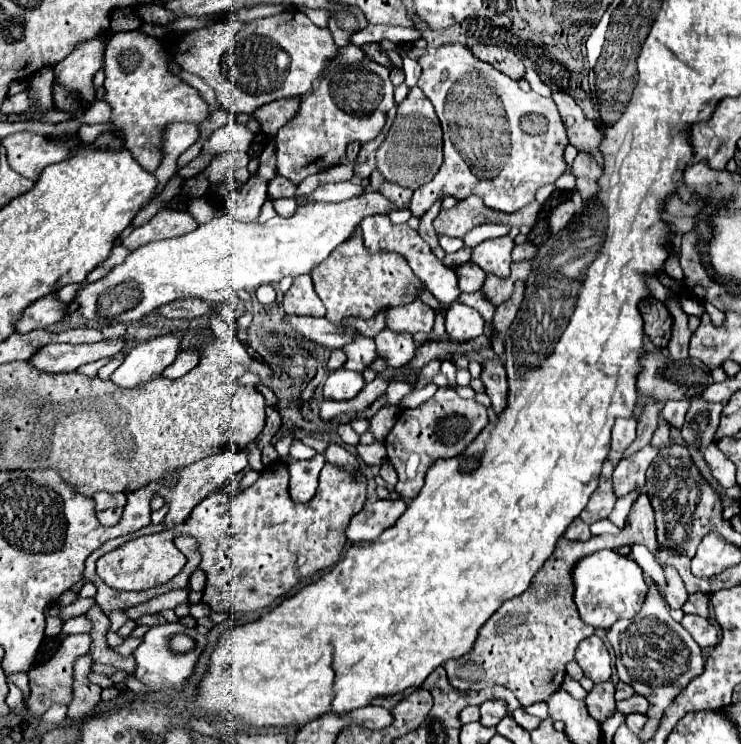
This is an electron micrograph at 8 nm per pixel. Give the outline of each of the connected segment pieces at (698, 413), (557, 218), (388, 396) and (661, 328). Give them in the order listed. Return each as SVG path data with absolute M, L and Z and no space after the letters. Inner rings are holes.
M704 399L692 401L686 423L682 427L682 437L688 445L710 445L712 437L716 433L716 425L720 421L722 405L720 403L708 403Z
M567 200L559 204L556 209L550 211L550 231L552 233L558 233L576 213L576 207L571 200Z
M392 383L392 385L388 385L388 389L386 389L386 393L384 393L386 405L398 405L400 399L402 399L410 389L412 389L412 385L408 385L408 383Z
M650 297L650 303L640 303L640 313L644 319L644 331L650 337L650 341L656 347L666 347L672 333L672 315L668 307Z

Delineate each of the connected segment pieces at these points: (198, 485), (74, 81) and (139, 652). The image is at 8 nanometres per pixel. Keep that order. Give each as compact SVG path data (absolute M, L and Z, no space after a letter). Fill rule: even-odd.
M224 451L220 455L212 455L208 459L202 459L202 461L196 461L196 463L190 463L186 467L182 467L180 471L176 471L176 483L174 485L164 485L158 495L164 499L164 503L168 505L168 513L166 513L166 519L164 523L160 525L148 525L144 529L138 529L136 533L130 533L132 539L140 537L140 535L150 535L150 533L160 533L160 531L166 531L166 529L172 529L180 523L186 521L186 517L192 513L192 509L204 499L208 497L216 487L220 487L224 481L228 481L230 477L234 477L236 473L244 471L248 467L248 451Z
M98 37L86 41L84 45L78 45L72 55L54 65L56 83L66 87L72 97L88 99L90 95L94 95L92 77L98 69L102 69L102 57L104 41L100 41Z
M164 623L158 627L152 627L146 635L144 635L144 643L134 651L136 657L136 679L140 679L144 685L152 685L152 691L170 691L170 689L178 689L182 691L182 687L186 685L186 681L190 679L190 675L196 669L196 661L202 655L206 647L206 637L200 635L196 629L188 629L180 623ZM176 633L186 633L188 637L192 637L196 641L196 647L190 653L174 653L170 649L170 637ZM160 645L160 647L158 647Z

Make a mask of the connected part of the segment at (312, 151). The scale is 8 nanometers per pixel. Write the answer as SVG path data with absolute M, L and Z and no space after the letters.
M368 57L360 63L332 67L320 79L318 87L304 97L300 113L274 137L278 175L294 185L300 185L308 175L340 165L350 143L356 141L364 147L368 141L376 139L386 125L388 111L396 105L394 87L388 75L390 71L384 65Z

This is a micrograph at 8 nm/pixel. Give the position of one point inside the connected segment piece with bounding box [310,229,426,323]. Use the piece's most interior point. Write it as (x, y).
(353, 281)

